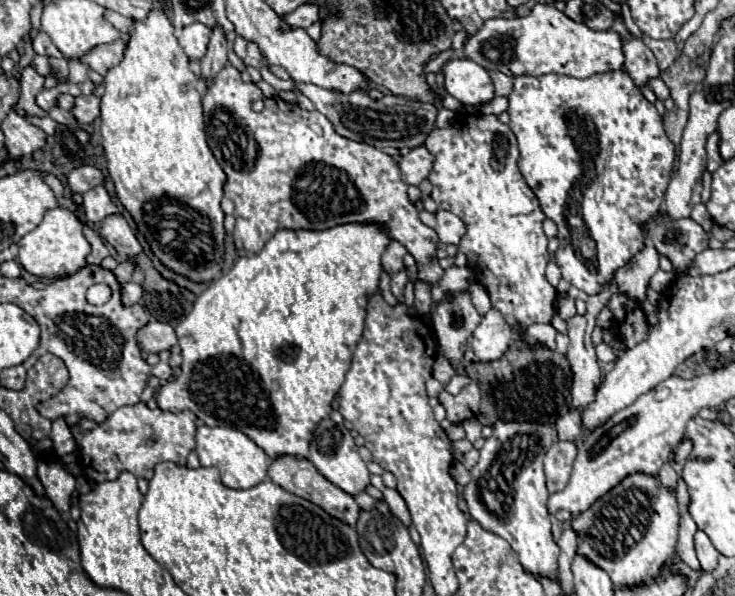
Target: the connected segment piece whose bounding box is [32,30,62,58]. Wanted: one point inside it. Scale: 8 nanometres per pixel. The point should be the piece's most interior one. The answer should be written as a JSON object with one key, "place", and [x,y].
{"place":[42,44]}

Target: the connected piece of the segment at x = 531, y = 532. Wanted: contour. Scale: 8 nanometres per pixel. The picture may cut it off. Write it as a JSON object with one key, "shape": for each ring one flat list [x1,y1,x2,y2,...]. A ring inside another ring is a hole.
{"shape":[[498,418,498,422,494,424,494,434,486,440,486,444,480,450,478,464,470,470,472,482,468,486,464,486,464,500,470,508,470,516,474,520,478,520,482,528,486,528,486,530,490,530,510,542,510,546,518,552,520,564,524,566,526,572,558,578,560,550,558,550,558,546,552,538,552,532,550,532,550,516,546,512,548,490,544,484,544,468,542,468,544,454,552,446,552,436,554,436,554,430,550,424,516,422,516,420,506,422,506,420],[502,450,516,452,516,464,520,464,520,472,514,474,514,480,512,480,512,490,514,490,512,504,510,504,508,512,504,512,504,516,498,516,492,510,488,510,486,504,482,502,480,490,478,490,478,480,490,470,490,466,496,462,496,458]]}

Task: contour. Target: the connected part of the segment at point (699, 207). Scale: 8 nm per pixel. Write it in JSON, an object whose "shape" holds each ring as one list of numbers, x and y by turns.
{"shape":[[698,203,694,206,690,217,702,227,707,227,707,229,711,230,714,225,714,222,703,203]]}

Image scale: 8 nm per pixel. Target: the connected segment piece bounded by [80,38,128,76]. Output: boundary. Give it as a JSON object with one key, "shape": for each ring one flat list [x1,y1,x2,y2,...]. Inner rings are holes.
{"shape":[[118,38,112,44,106,46,96,46,90,54,86,54,86,58,80,58,82,62,86,62,92,70,96,70,98,74,106,76,106,72,114,66,118,66,124,58,124,50,126,50,126,42,128,38]]}

